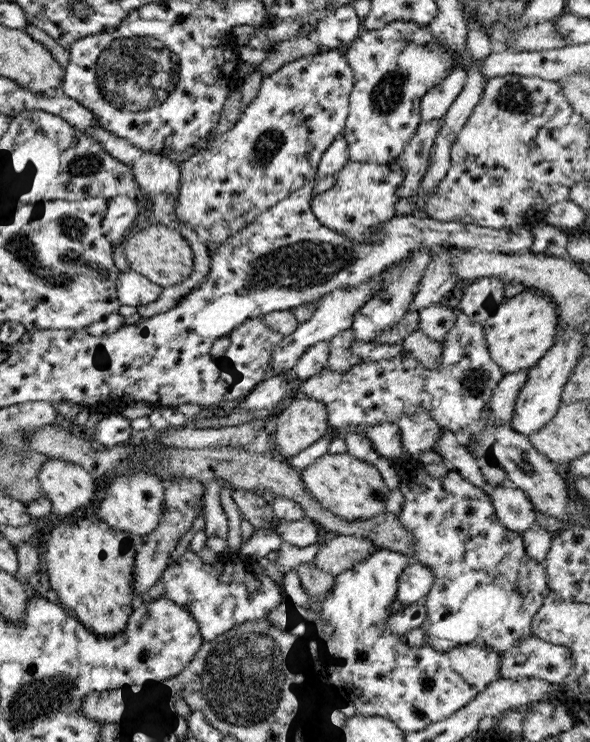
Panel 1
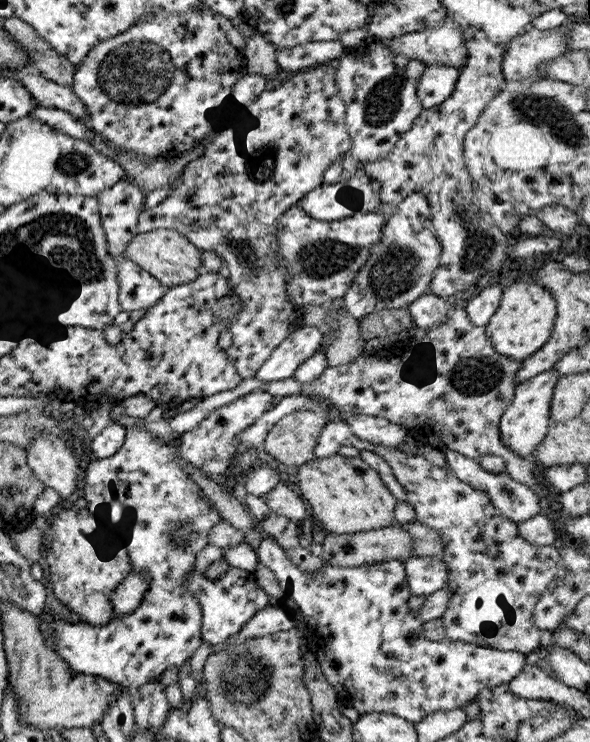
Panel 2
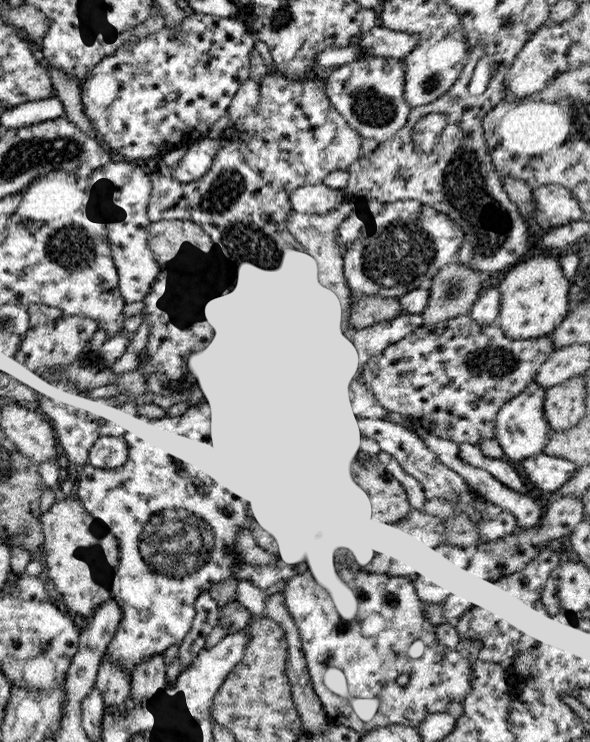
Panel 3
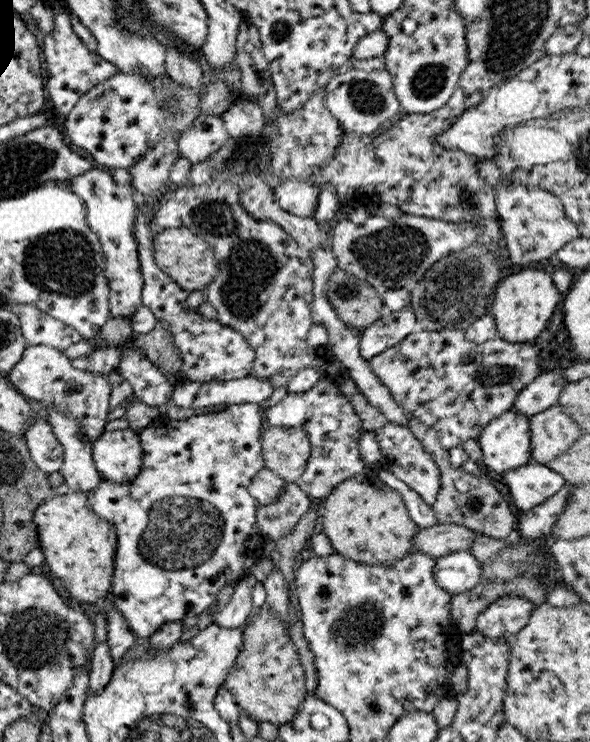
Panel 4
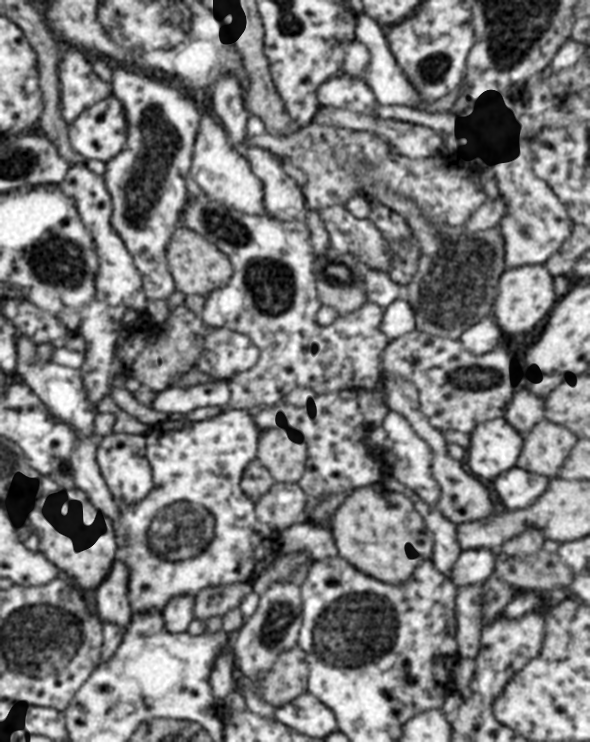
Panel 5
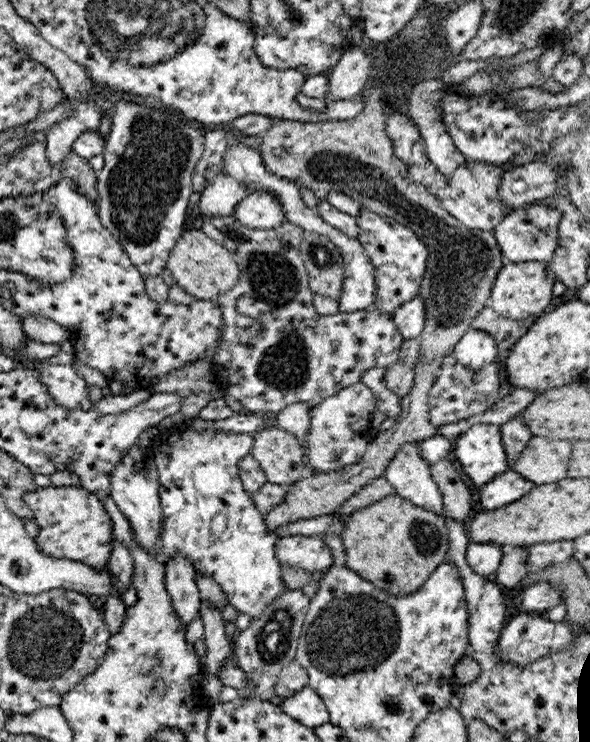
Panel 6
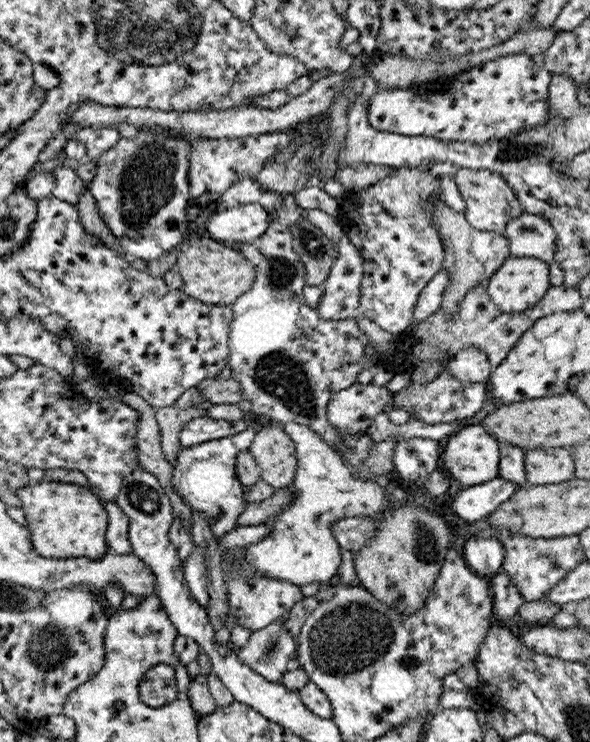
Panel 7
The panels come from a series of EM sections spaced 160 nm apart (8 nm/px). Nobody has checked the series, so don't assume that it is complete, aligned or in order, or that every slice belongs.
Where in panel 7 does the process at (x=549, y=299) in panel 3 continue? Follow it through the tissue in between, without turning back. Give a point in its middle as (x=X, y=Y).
(x=519, y=284)

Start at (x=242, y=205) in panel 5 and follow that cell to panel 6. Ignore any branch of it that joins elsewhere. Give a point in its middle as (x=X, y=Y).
(x=220, y=196)

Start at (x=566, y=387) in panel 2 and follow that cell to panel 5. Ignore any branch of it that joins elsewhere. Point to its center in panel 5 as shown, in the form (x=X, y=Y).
(x=545, y=448)

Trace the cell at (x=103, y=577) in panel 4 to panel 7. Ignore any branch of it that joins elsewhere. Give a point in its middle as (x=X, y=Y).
(x=63, y=521)

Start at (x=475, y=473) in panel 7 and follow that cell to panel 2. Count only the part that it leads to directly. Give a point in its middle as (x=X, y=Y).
(x=526, y=421)

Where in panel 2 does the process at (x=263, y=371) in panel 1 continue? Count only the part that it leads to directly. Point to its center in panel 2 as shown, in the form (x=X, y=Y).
(x=228, y=201)

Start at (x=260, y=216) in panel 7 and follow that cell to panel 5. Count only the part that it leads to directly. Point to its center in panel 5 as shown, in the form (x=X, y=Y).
(x=282, y=198)

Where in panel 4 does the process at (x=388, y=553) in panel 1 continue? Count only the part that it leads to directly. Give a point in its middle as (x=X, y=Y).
(x=382, y=639)

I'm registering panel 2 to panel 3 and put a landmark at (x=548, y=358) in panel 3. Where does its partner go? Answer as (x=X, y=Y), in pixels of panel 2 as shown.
(x=543, y=369)

